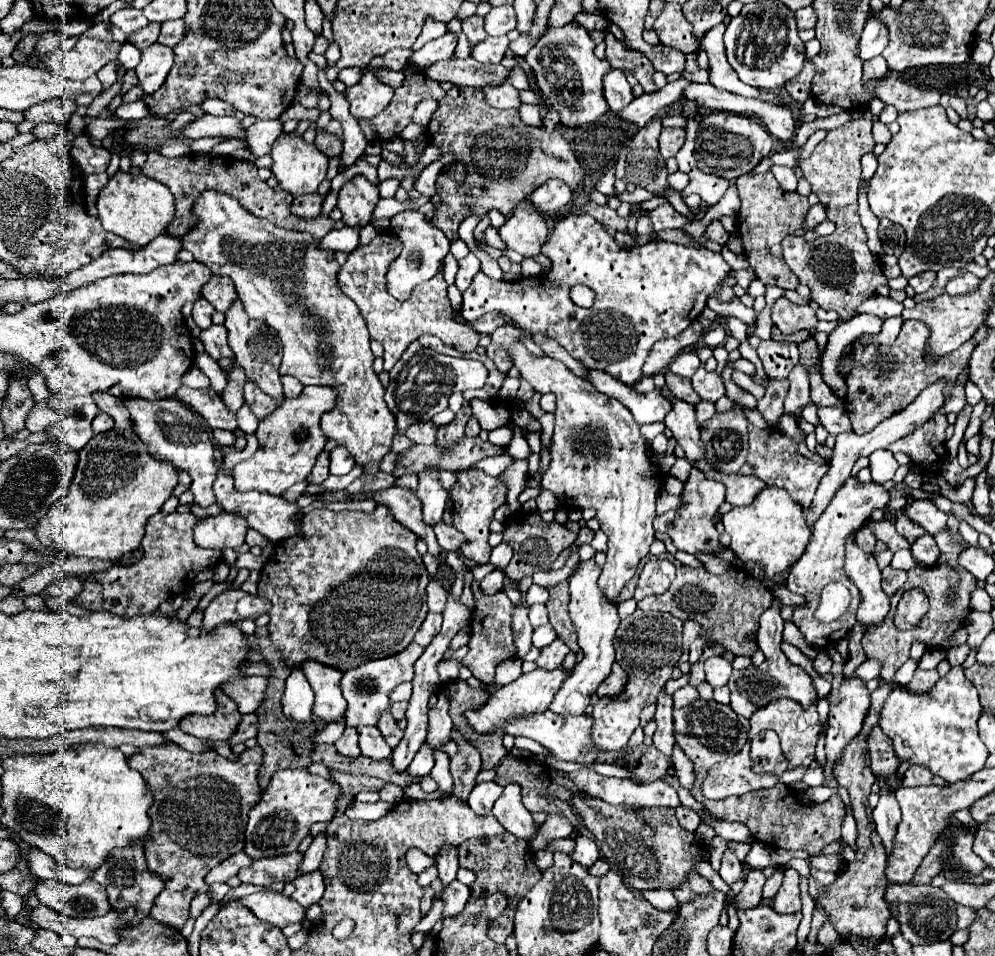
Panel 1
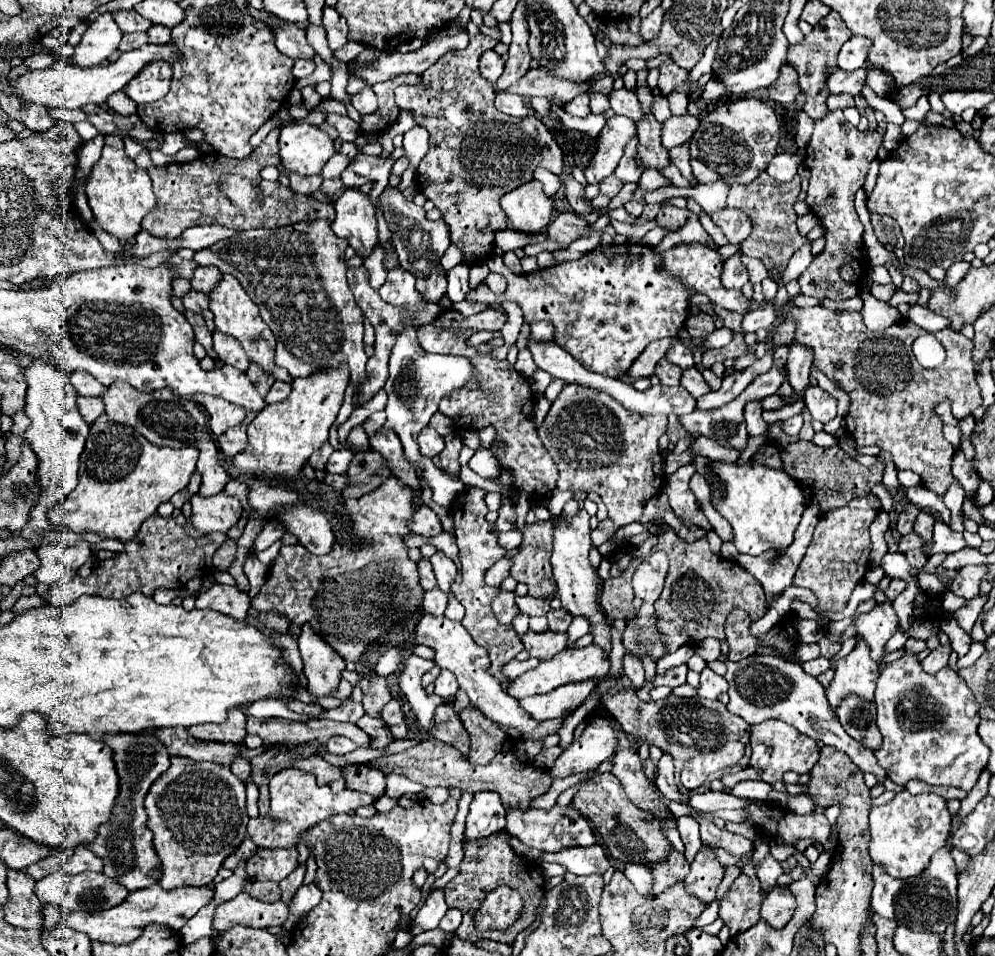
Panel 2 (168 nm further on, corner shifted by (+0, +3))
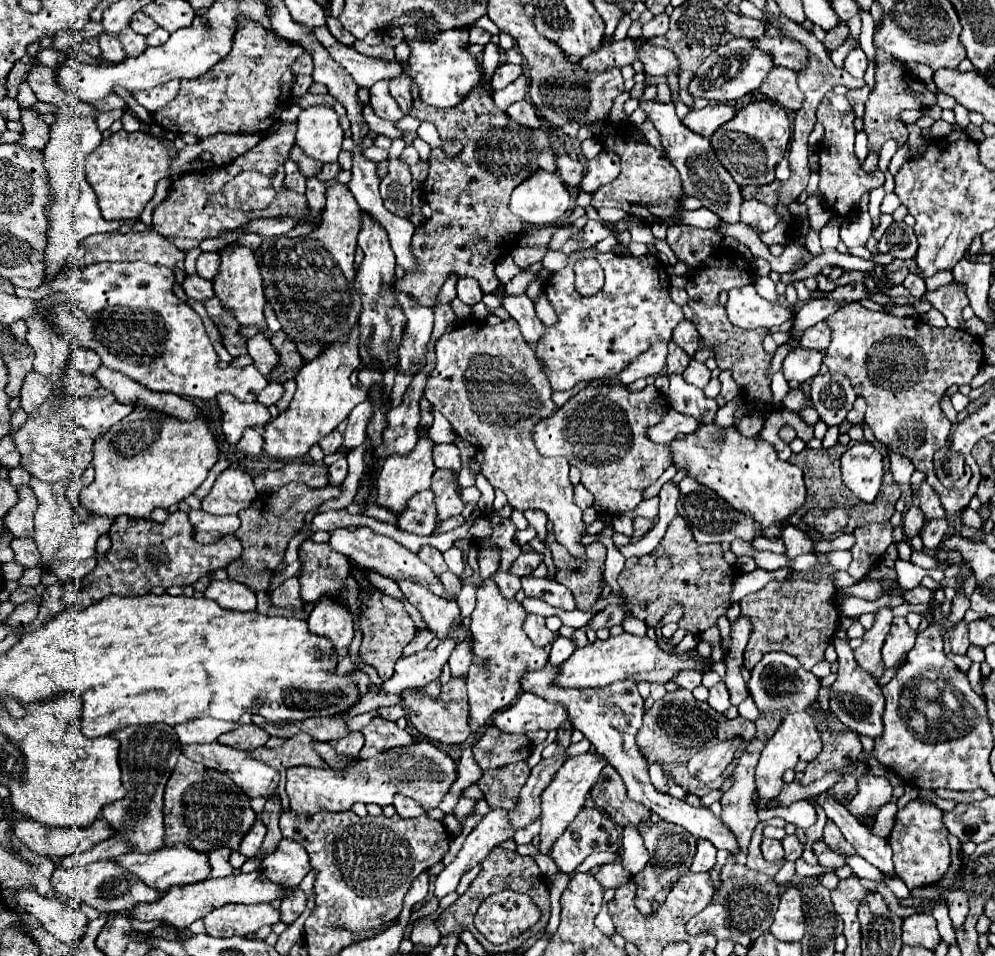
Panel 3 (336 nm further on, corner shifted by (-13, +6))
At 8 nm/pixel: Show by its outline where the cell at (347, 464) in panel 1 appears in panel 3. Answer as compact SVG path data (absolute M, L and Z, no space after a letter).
M341 458L329 466L329 484L341 484L349 472L347 458Z

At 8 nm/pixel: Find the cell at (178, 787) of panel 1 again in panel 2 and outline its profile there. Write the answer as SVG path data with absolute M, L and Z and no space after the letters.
M170 757L170 769L152 783L144 807L148 813L148 827L154 833L154 849L164 867L162 879L158 881L162 889L210 885L224 859L234 853L246 837L246 785L226 765L198 763L188 757Z

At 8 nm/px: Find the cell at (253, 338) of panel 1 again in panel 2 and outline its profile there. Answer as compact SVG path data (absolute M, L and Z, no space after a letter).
M222 275L222 279L210 291L210 311L214 313L214 323L216 323L218 331L238 339L242 349L250 357L250 361L258 361L258 365L262 365L268 373L286 373L286 369L278 369L274 365L274 343L276 343L276 339L274 339L270 327L260 319L256 303L246 295L246 291L242 289L242 285L236 277Z

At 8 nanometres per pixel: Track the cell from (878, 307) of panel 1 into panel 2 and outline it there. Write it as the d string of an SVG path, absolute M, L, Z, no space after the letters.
M898 291L898 293L894 293L894 297L888 301L890 305L900 305L900 303L916 303L918 301L918 293L904 293L904 291Z

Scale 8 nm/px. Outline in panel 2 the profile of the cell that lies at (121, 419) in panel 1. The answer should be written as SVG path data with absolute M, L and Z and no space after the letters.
M76 369L68 375L70 383L74 385L74 389L78 391L78 395L84 397L100 397L102 395L102 383L98 383L94 377L90 377L90 373L86 373L84 369Z

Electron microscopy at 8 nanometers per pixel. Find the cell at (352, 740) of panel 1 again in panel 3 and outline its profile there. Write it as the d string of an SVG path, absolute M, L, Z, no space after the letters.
M351 732L347 738L333 742L333 746L339 754L355 754L355 756L361 752L363 744L365 744L365 738L361 732Z

